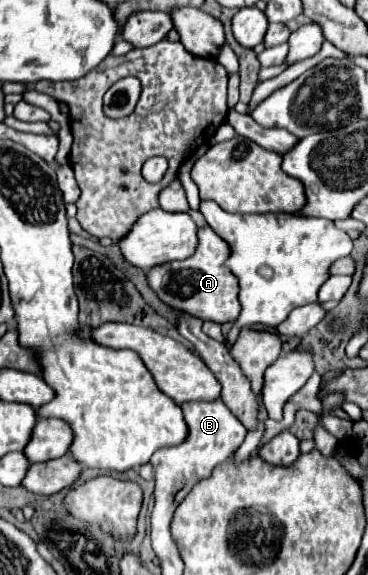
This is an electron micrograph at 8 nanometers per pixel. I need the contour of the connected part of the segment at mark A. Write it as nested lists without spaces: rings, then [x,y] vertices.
[[[207,225],[197,229],[197,237],[199,237],[199,243],[191,257],[183,261],[157,265],[147,273],[149,287],[157,293],[157,297],[167,307],[173,307],[175,311],[189,313],[201,321],[215,321],[215,323],[231,321],[233,323],[239,317],[241,305],[237,301],[237,293],[239,293],[237,277],[223,267],[223,261],[229,257],[229,247]]]

